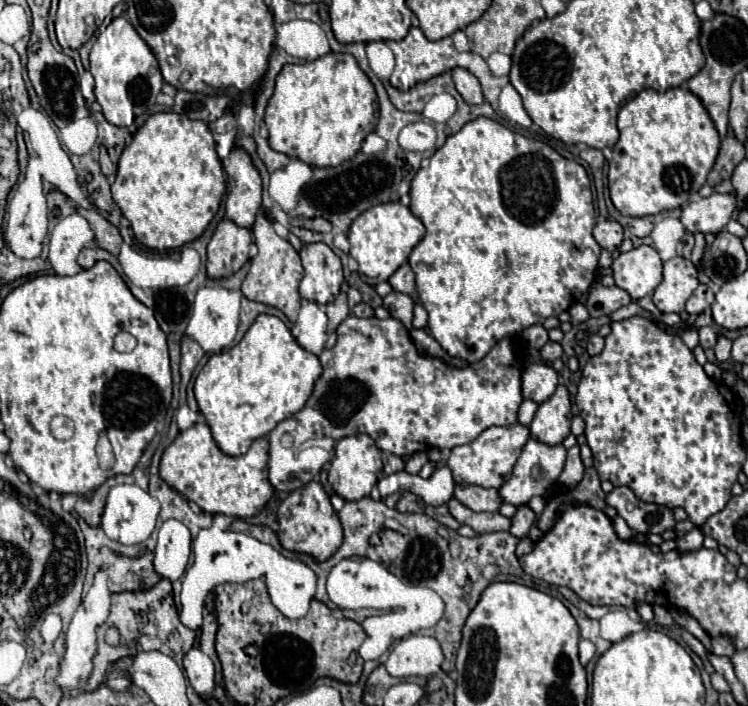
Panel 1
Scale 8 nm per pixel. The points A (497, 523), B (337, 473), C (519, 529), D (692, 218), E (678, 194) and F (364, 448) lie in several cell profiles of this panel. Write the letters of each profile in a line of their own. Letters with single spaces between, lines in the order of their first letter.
A
B F
C
D
E

